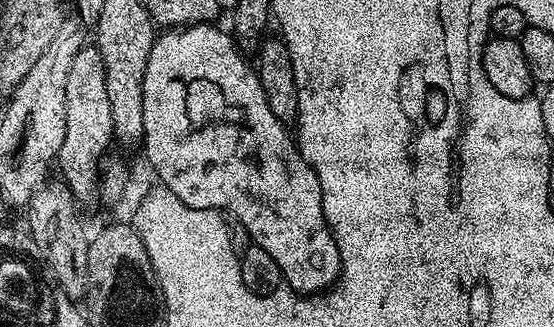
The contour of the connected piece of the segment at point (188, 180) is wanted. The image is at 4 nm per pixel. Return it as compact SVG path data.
M215 23L189 24L177 27L175 30L164 30L157 35L154 46L150 50L150 58L146 62L146 78L142 82L142 122L144 123L144 139L142 149L148 155L148 164L156 171L156 176L161 185L169 188L186 206L194 206L198 210L215 208L225 213L232 213L242 222L249 232L251 243L257 244L274 262L278 262L278 270L283 283L297 294L319 294L328 291L340 278L340 255L338 246L332 237L330 226L326 222L326 214L322 204L322 186L318 176L302 158L300 147L296 144L289 125L283 124L274 118L274 110L270 110L270 102L266 102L266 94L262 90L259 71L248 65L248 60L243 56L241 45L227 31L216 28Z

